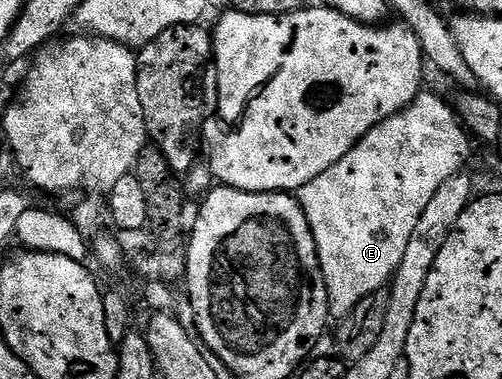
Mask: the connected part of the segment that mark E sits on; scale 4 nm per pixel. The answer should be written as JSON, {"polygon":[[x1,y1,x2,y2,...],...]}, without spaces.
{"polygon":[[419,93,410,106,388,120,376,124,328,172,320,172,316,180,304,184,296,191,296,197,308,216,312,236,316,240,316,252,328,288,328,304,331,319,341,320,352,313,370,294,383,289,394,277,400,260,404,260,404,251,408,249,408,240,416,228,424,208,432,196,436,196,440,186,452,176,463,173,466,161,470,158,471,135,462,125,449,101,437,98,434,94]]}

